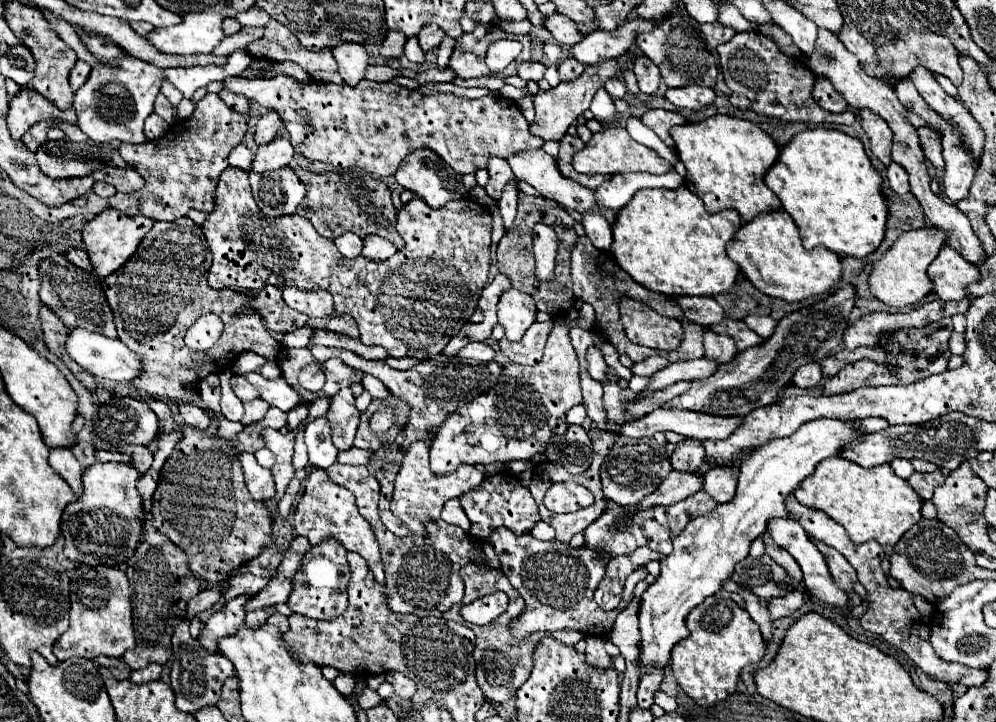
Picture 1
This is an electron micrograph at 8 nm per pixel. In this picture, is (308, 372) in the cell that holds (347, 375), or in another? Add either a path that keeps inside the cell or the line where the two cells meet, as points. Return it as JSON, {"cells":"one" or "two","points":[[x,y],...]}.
{"cells":"two","points":[[299,386],[311,392],[318,392],[325,386],[325,374],[320,369],[319,364]]}

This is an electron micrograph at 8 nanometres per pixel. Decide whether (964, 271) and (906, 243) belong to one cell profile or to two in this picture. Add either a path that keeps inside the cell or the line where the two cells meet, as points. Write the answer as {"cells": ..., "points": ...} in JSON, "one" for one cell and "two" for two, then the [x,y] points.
{"cells":"two","points":[[933,291],[934,282],[931,280],[928,269],[931,262],[935,260],[939,252],[947,244]]}

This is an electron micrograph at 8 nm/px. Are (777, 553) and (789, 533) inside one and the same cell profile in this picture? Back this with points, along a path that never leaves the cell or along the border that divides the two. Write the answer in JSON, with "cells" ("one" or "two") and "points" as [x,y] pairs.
{"cells":"two","points":[[766,531],[768,537],[771,537],[771,540],[777,546],[782,546],[787,552],[790,552],[799,563],[803,573],[803,588]]}

